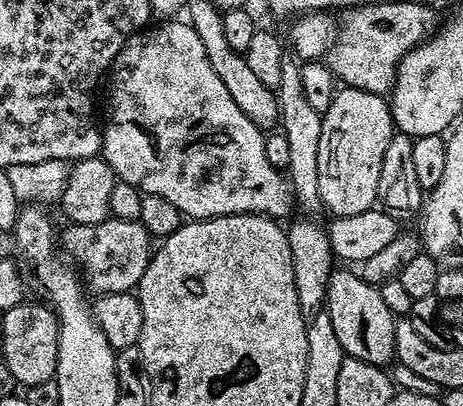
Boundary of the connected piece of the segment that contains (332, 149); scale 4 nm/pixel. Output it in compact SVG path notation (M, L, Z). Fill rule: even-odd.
M342 87L329 102L329 108L321 117L319 134L319 194L321 203L333 211L334 217L363 214L378 203L379 170L383 166L383 153L387 142L395 134L393 114L389 111L389 100L384 95Z

